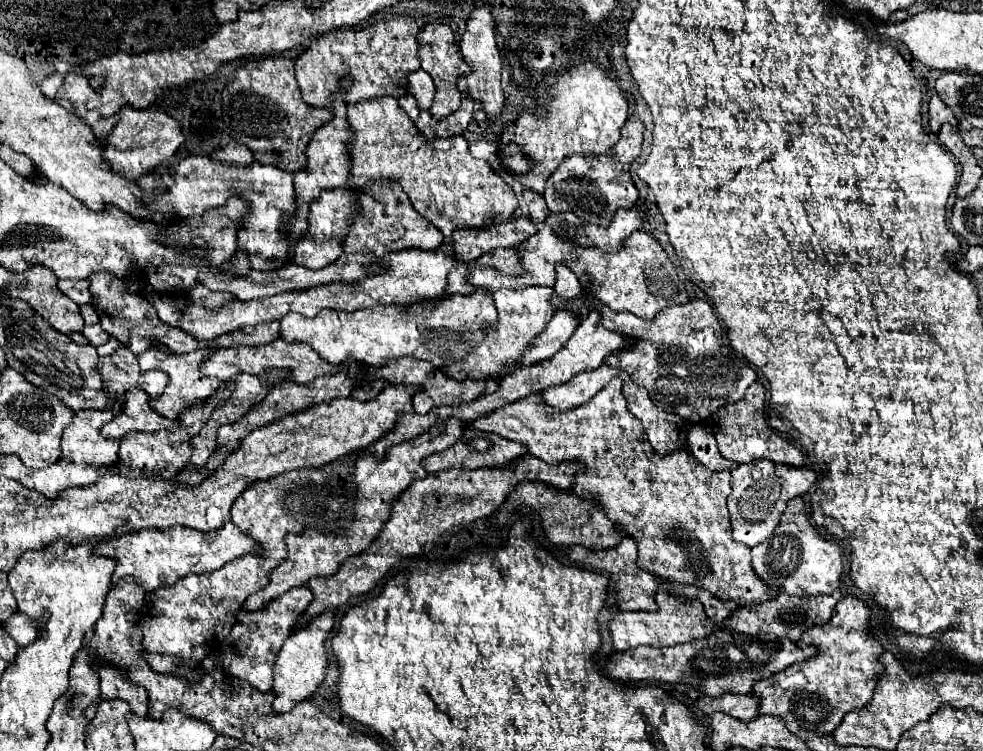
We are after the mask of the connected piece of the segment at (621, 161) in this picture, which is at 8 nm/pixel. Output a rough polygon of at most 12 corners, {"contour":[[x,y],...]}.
{"contour":[[644,124],[604,154],[572,154],[546,180],[550,212],[606,226],[632,208]]}

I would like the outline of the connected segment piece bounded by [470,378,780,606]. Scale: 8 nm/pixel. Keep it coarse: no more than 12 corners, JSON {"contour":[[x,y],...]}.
{"contour":[[614,378],[560,412],[470,422],[548,464],[638,542],[638,566],[738,606],[780,588],[732,538],[730,470],[658,456]]}

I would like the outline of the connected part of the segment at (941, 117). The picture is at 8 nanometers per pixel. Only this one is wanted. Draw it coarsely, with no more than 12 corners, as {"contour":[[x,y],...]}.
{"contour":[[932,96],[928,124],[938,132],[942,124],[958,130],[956,116],[938,96]]}

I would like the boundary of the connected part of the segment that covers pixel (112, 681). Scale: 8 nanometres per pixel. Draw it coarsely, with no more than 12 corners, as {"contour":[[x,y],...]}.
{"contour":[[112,666],[100,670],[100,698],[122,698],[134,714],[146,716],[140,686],[128,684]]}

